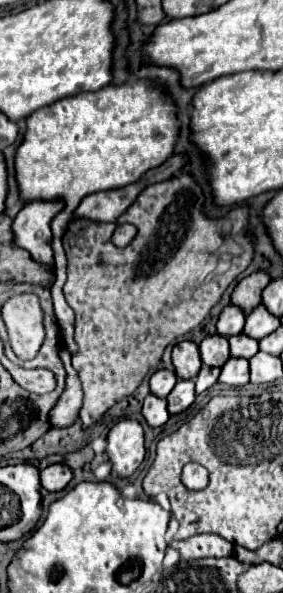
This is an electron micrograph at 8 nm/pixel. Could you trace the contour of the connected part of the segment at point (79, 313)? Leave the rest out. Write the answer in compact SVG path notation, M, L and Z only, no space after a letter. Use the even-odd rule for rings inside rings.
M180 174L176 178L170 178L170 180L164 180L164 182L158 182L158 184L152 184L152 186L146 186L134 200L134 204L130 204L130 208L116 220L118 224L124 224L124 222L130 222L138 228L138 234L136 238L126 246L126 248L116 248L112 242L110 242L110 236L116 228L116 222L110 222L110 224L94 224L92 220L82 220L82 218L74 218L70 220L74 222L72 228L66 230L64 234L64 250L66 250L67 258L67 281L63 287L63 294L66 298L70 308L74 310L76 314L76 334L74 334L74 342L78 346L78 352L74 354L74 370L78 372L78 378L82 380L82 388L84 388L84 400L88 400L88 414L84 414L84 428L88 428L90 424L94 424L112 404L120 402L124 396L130 396L138 386L140 382L144 380L144 376L154 370L158 364L160 364L160 358L166 350L166 346L176 340L178 336L190 332L192 328L196 328L210 312L210 308L222 298L224 290L230 286L230 282L240 274L244 272L252 258L254 258L254 248L256 248L256 242L254 242L254 236L250 234L248 230L248 222L250 222L250 206L234 206L226 216L222 218L210 218L204 214L204 192L200 190L198 182L194 180L192 174Z

